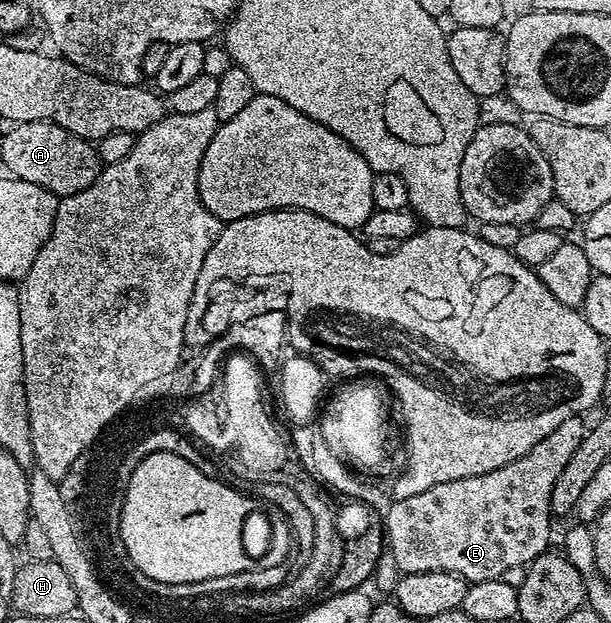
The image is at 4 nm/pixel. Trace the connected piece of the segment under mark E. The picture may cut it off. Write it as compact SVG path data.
M580 416L562 420L562 424L558 424L558 428L554 428L548 436L538 440L538 444L534 444L521 458L510 460L510 464L502 464L502 468L494 468L494 472L486 472L482 476L466 476L466 480L450 480L446 484L434 484L434 488L426 488L426 492L418 492L418 496L406 496L406 500L392 502L389 505L388 515L385 516L384 522L382 521L382 530L386 535L387 553L389 555L392 553L392 562L397 566L397 571L400 574L409 574L410 572L438 572L441 570L462 576L471 584L482 580L503 578L506 568L527 567L528 563L545 553L549 549L548 541L552 538L551 520L553 521L554 515L551 508L554 484L558 480L558 476L562 476L562 468L566 468L566 464L570 464L570 456L574 456L574 452L578 452L578 444L582 444L586 433L584 420Z

